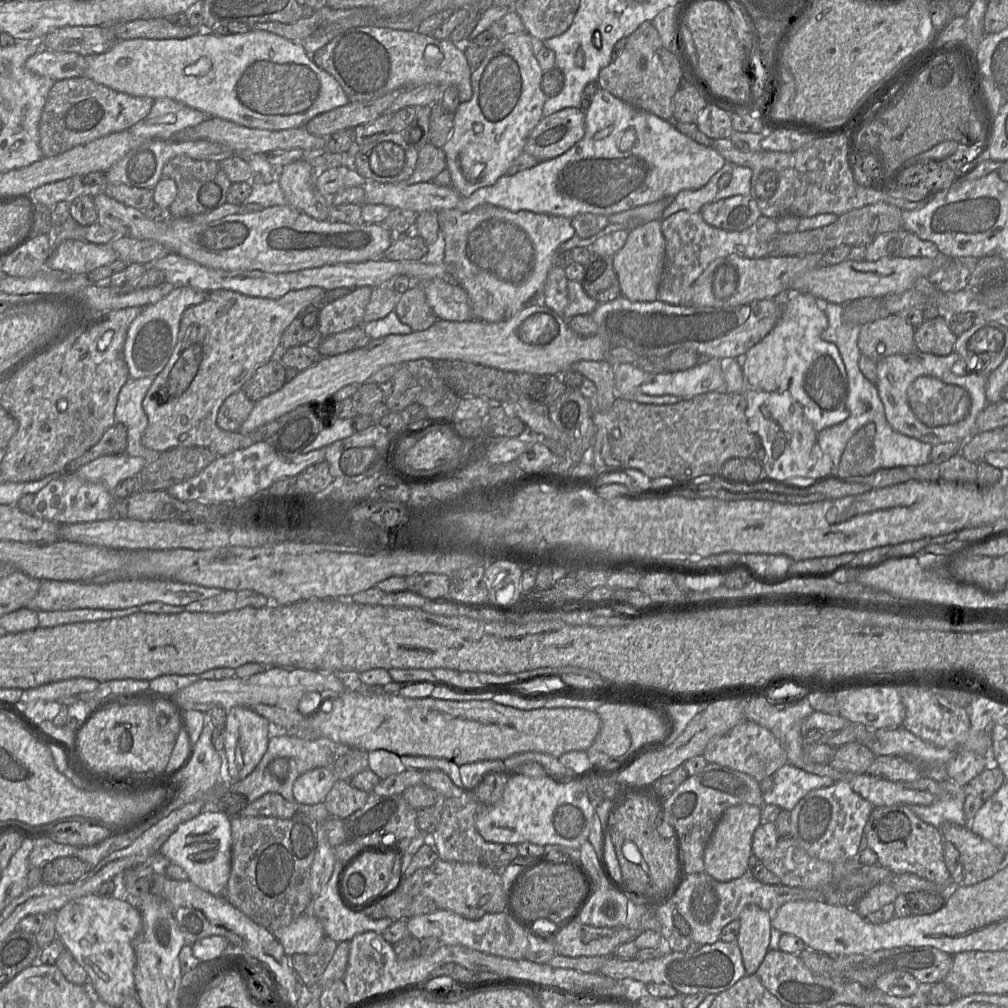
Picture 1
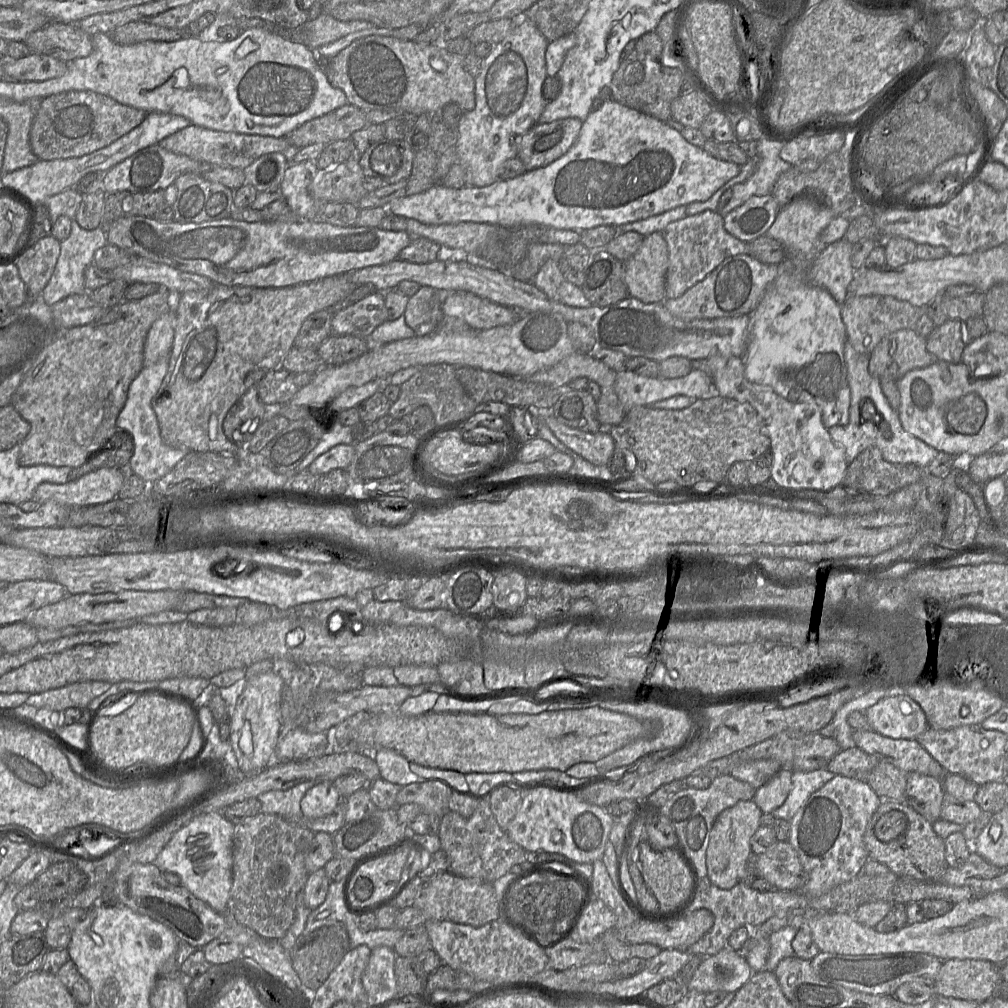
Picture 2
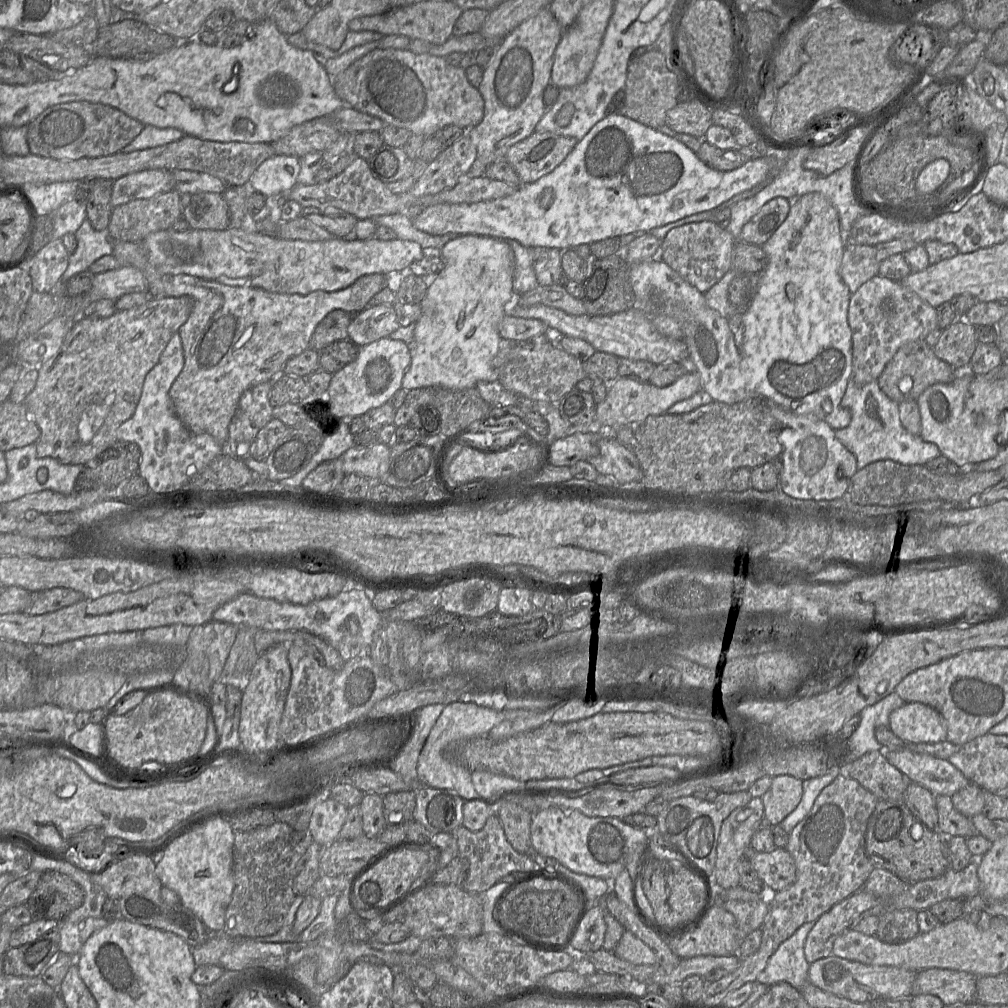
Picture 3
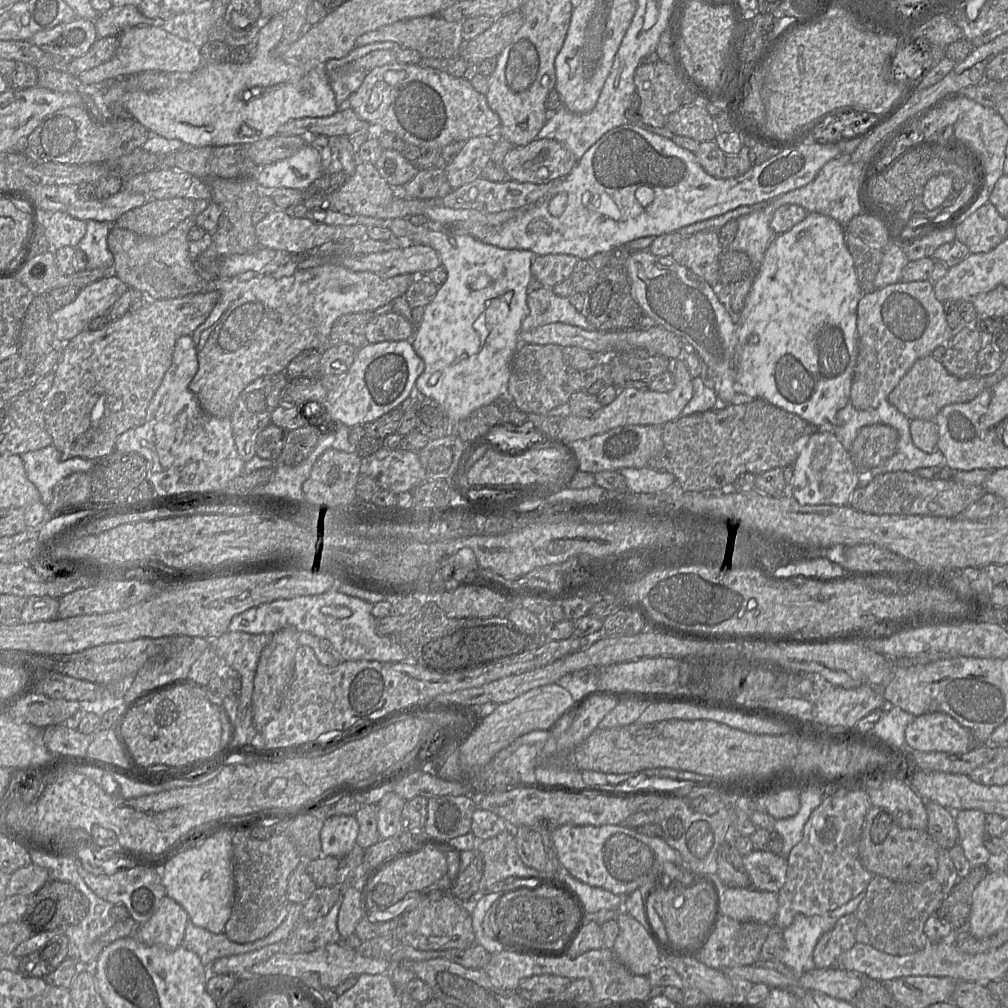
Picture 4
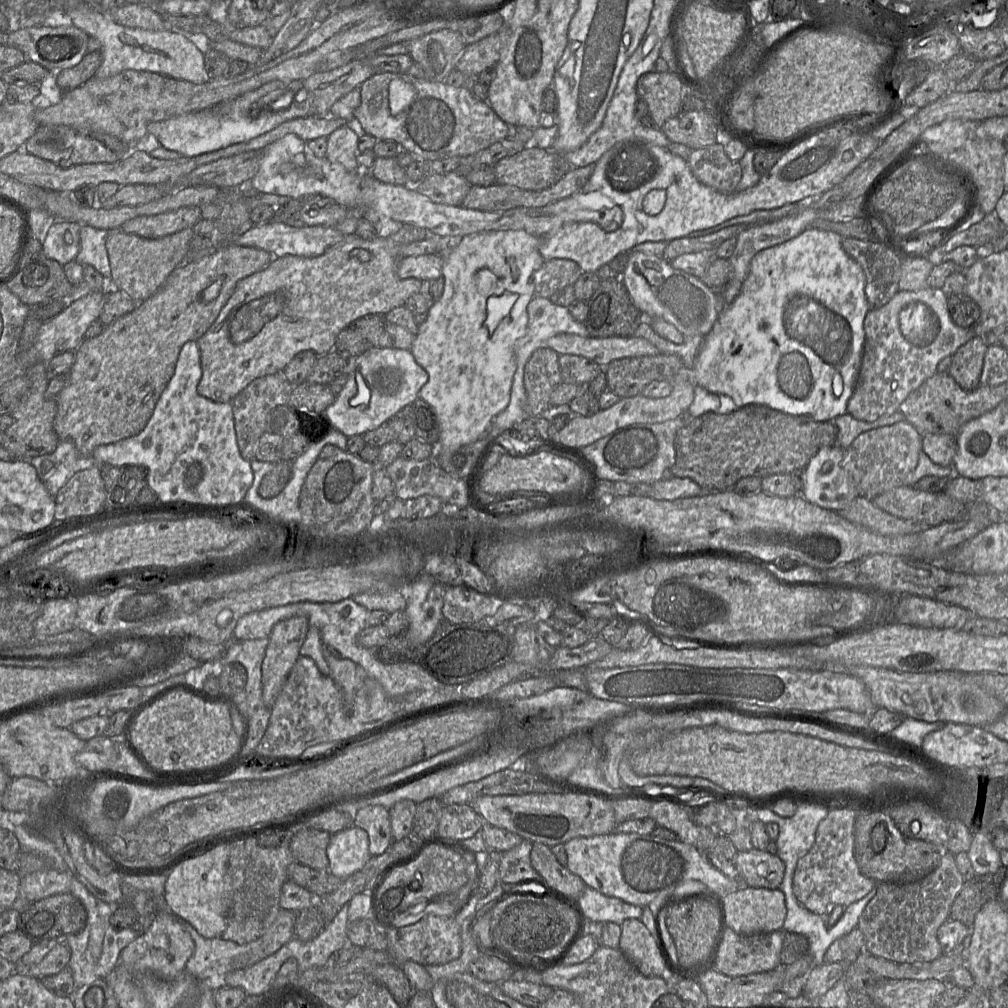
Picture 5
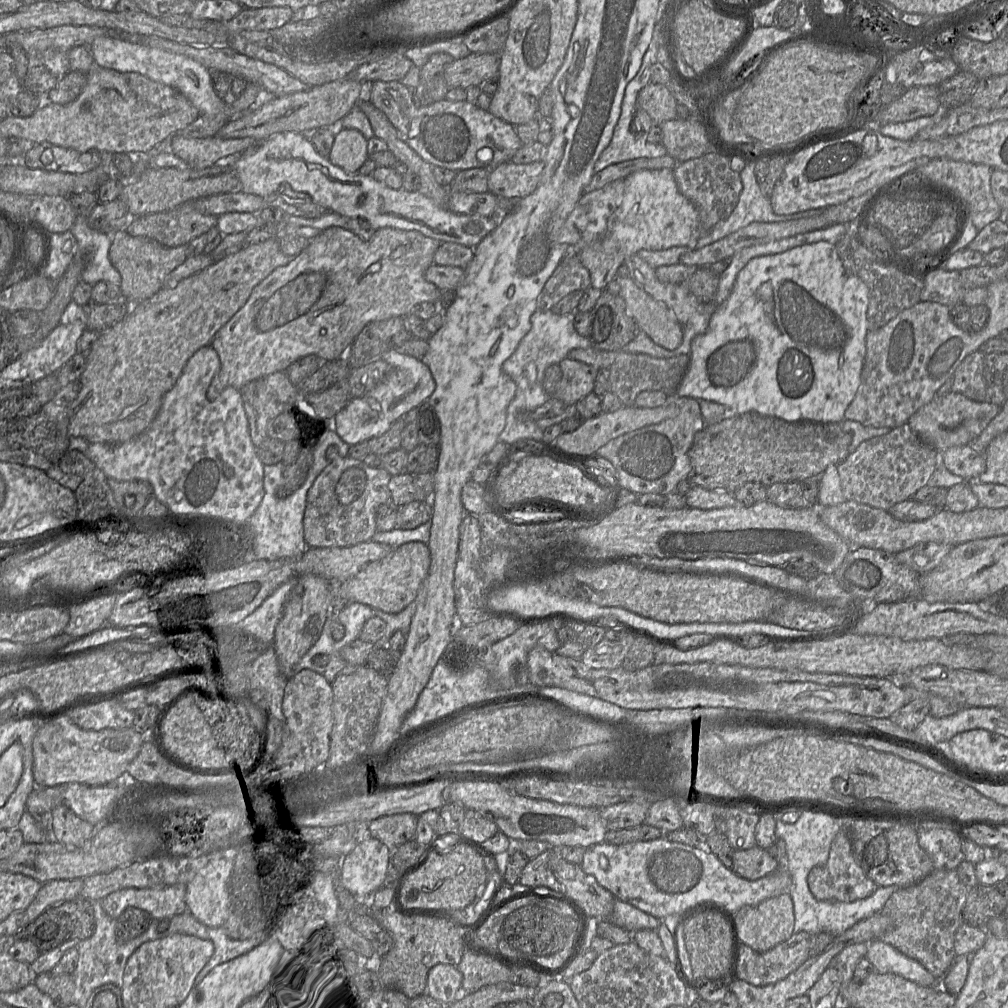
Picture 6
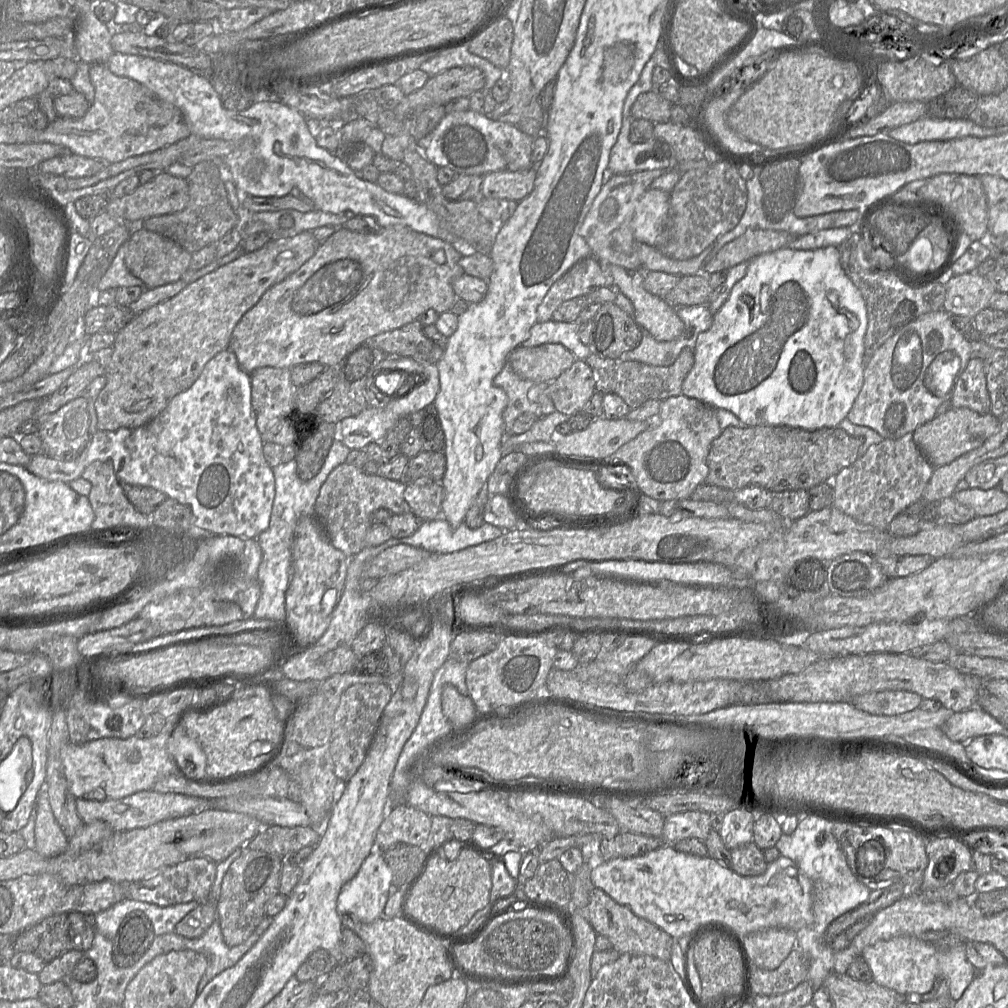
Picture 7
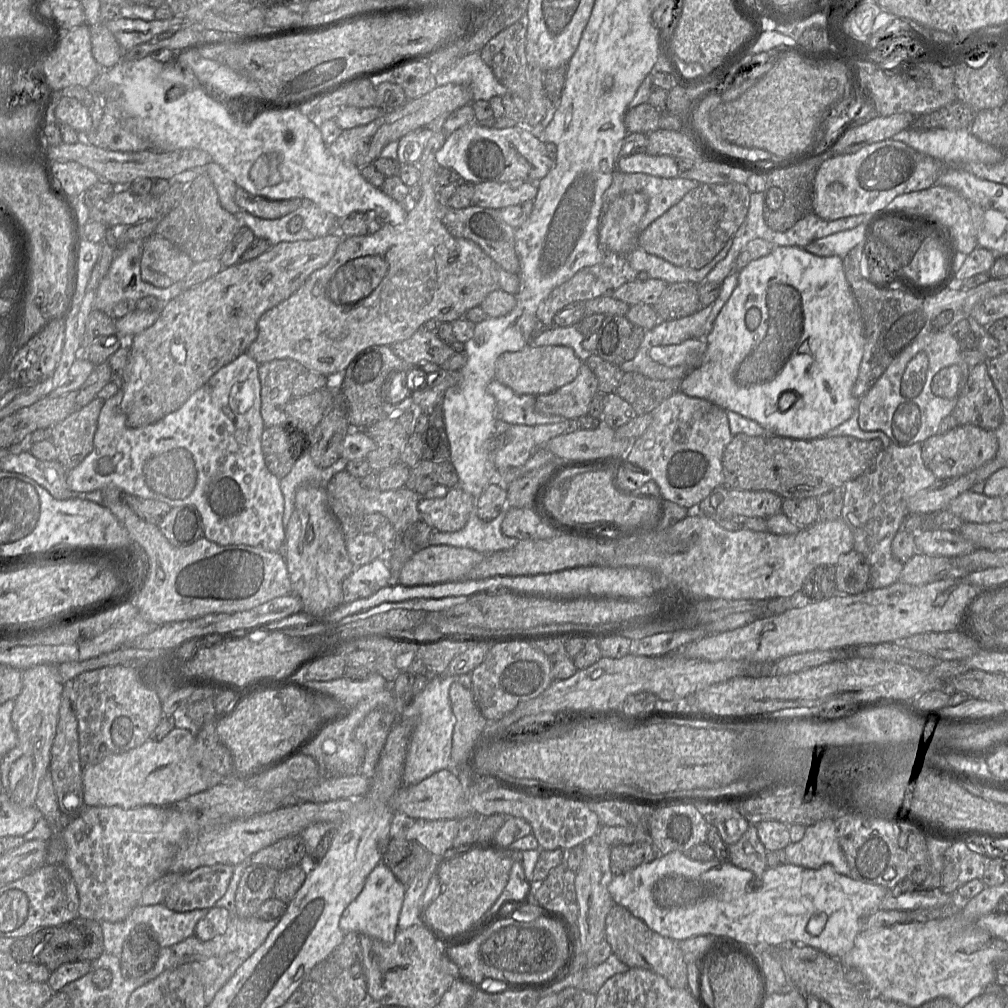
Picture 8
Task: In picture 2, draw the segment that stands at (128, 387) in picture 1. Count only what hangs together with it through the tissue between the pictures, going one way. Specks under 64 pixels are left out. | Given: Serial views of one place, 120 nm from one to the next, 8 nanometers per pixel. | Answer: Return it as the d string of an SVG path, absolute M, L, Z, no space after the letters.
M162 358L153 365L144 365L140 373L131 382L127 400L117 417L117 429L129 433L133 438L134 450L127 471L130 471L147 484L151 484L166 475L188 452L166 445L162 438L157 416L152 407L152 399L158 392L168 370L169 360Z

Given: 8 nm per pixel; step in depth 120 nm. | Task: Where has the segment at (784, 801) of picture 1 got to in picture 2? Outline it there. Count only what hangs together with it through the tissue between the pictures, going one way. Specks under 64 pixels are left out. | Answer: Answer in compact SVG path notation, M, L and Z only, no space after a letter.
M828 769L811 772L793 771L792 789L783 805L772 812L775 819L790 821L809 796L819 790L834 776L835 774Z

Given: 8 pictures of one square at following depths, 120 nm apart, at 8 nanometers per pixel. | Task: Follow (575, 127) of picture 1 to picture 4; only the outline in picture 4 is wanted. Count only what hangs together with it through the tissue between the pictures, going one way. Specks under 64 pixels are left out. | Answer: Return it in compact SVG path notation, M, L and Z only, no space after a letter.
M536 138L525 146L511 149L502 165L510 180L546 184L568 175L575 163L574 155L555 139Z

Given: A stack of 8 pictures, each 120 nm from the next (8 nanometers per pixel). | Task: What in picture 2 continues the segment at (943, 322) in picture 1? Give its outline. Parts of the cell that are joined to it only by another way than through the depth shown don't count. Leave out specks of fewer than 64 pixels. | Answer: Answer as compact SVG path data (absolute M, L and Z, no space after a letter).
M948 319L944 324L935 326L931 334L925 339L929 353L938 360L957 364L962 362L967 339L965 321Z

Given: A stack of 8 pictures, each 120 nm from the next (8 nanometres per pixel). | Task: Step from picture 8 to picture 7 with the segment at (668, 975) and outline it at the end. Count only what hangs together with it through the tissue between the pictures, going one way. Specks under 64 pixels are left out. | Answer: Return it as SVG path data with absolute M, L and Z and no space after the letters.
M594 888L588 904L588 920L597 934L607 937L620 954L653 956L670 961L674 938L660 927L637 916L627 906L616 902L600 888Z

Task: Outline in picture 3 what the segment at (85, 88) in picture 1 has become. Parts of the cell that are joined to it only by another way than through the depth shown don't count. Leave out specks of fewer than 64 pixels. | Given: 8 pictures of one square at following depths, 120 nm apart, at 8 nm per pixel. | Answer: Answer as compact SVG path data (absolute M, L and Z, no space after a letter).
M73 101L51 106L27 127L30 153L59 160L96 158L121 152L143 130L144 124L121 110L101 103Z

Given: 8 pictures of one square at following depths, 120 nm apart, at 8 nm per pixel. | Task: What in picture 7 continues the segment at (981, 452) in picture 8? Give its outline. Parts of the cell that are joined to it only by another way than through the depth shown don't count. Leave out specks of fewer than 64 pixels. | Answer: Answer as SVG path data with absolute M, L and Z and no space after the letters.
M950 408L918 426L912 433L917 447L935 468L949 464L959 456L978 448L999 429L1000 422L992 414L980 414L968 408Z

